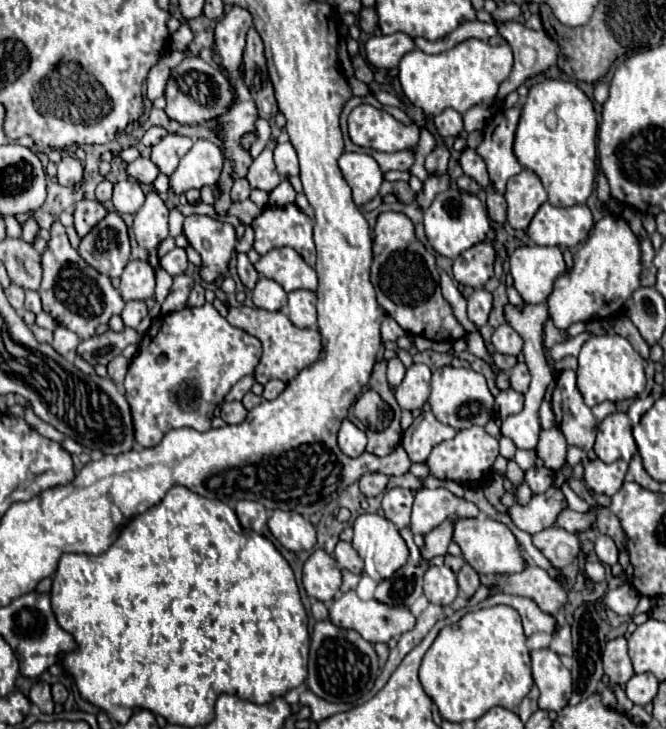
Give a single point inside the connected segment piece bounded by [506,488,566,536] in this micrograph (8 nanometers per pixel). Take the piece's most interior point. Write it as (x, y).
(541, 511)

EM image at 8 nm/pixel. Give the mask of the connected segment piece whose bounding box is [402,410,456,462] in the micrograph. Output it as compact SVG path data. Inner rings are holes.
M424 410L404 434L402 446L412 462L426 462L436 444L452 440L454 436L456 436L454 428L440 424L430 410Z

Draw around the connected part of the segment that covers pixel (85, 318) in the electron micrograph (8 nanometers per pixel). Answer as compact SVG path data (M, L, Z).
M60 220L50 226L50 240L42 252L42 286L38 290L42 298L42 308L48 312L60 326L76 332L80 340L86 340L96 334L96 326L110 320L110 316L120 314L124 300L120 292L112 286L110 278L96 272L82 256L70 246L68 236Z

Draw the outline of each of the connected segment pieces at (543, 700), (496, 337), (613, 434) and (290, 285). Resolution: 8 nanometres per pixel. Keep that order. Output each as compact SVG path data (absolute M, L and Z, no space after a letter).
M548 648L532 652L532 676L540 688L538 706L542 710L560 712L566 706L566 692L570 690L572 676L568 668L562 666L558 654Z
M502 324L494 330L492 334L492 346L498 354L520 354L520 348L522 348L522 340L518 336L518 332L514 328L508 328L508 324Z
M616 412L600 422L594 452L606 464L620 458L628 462L632 458L632 454L636 452L636 442L632 436L632 422L628 414Z
M292 248L270 250L268 254L258 258L254 268L258 274L276 280L286 292L298 288L306 288L306 290L318 288L318 278L314 268L304 264L302 256Z

